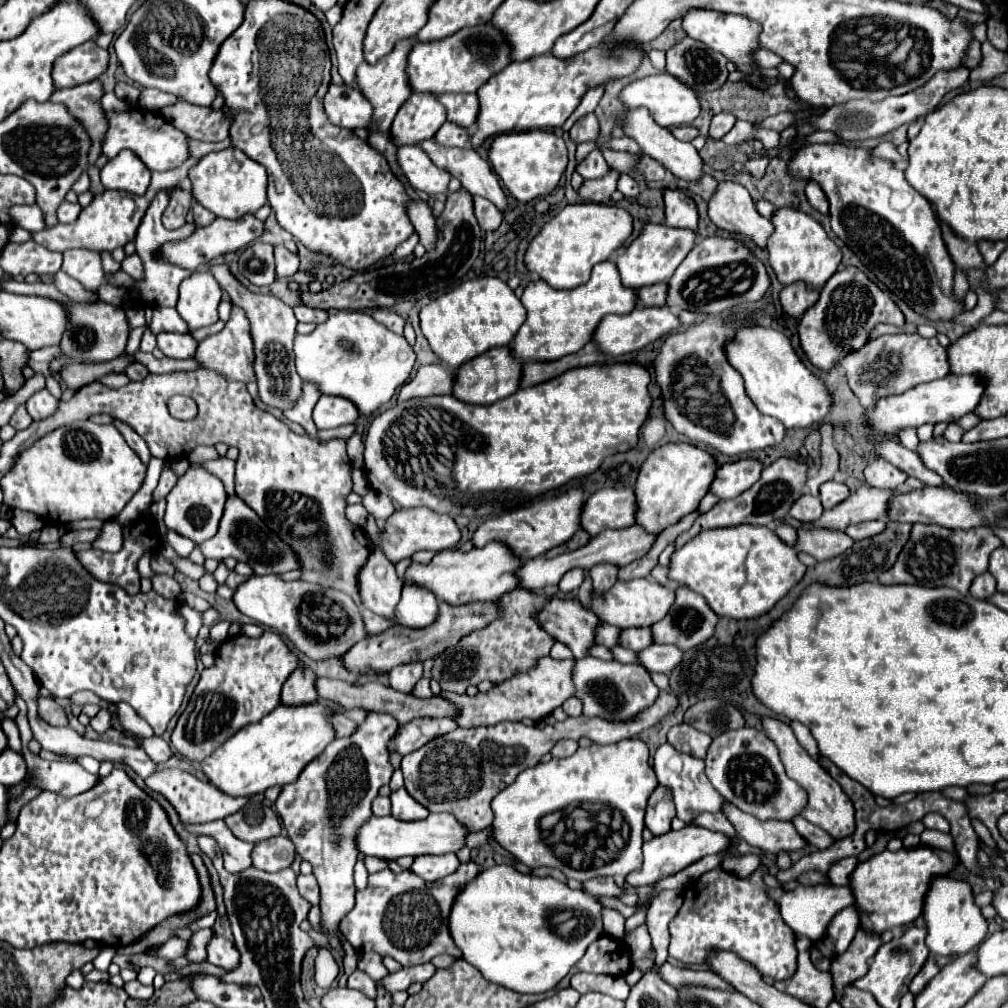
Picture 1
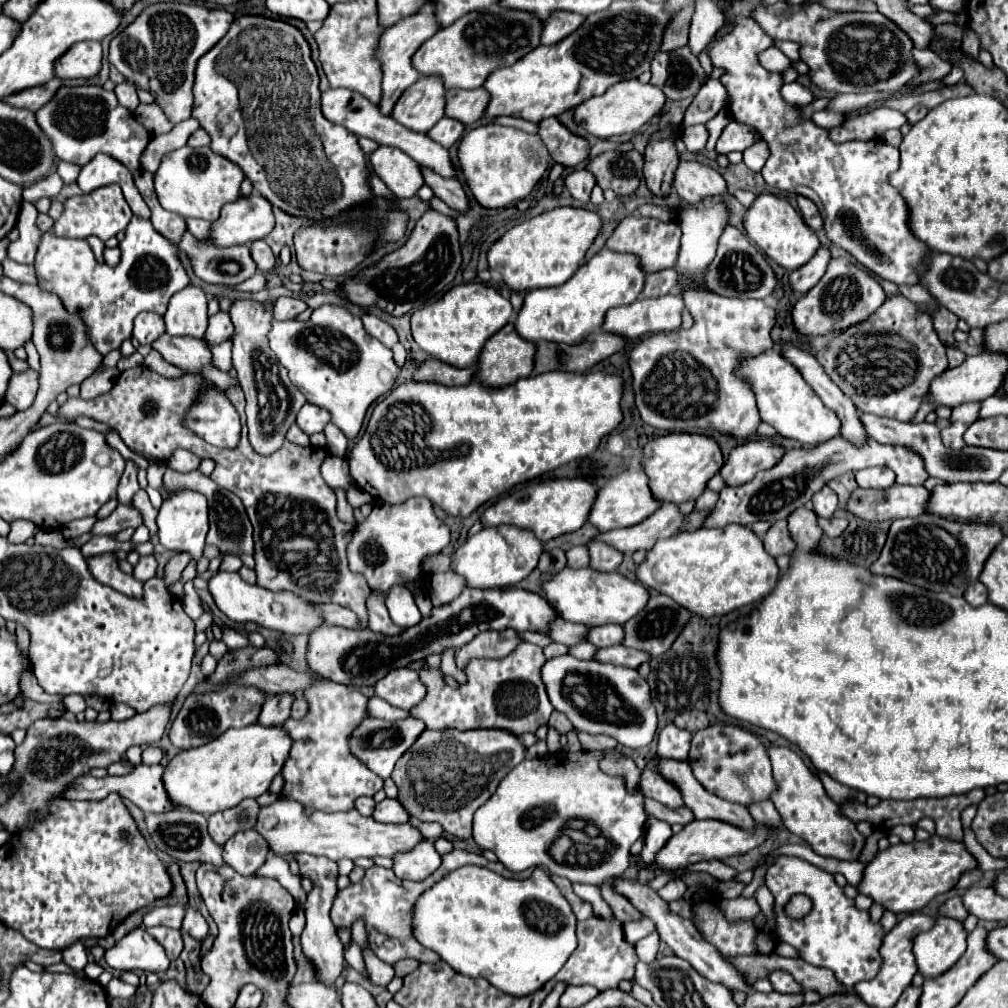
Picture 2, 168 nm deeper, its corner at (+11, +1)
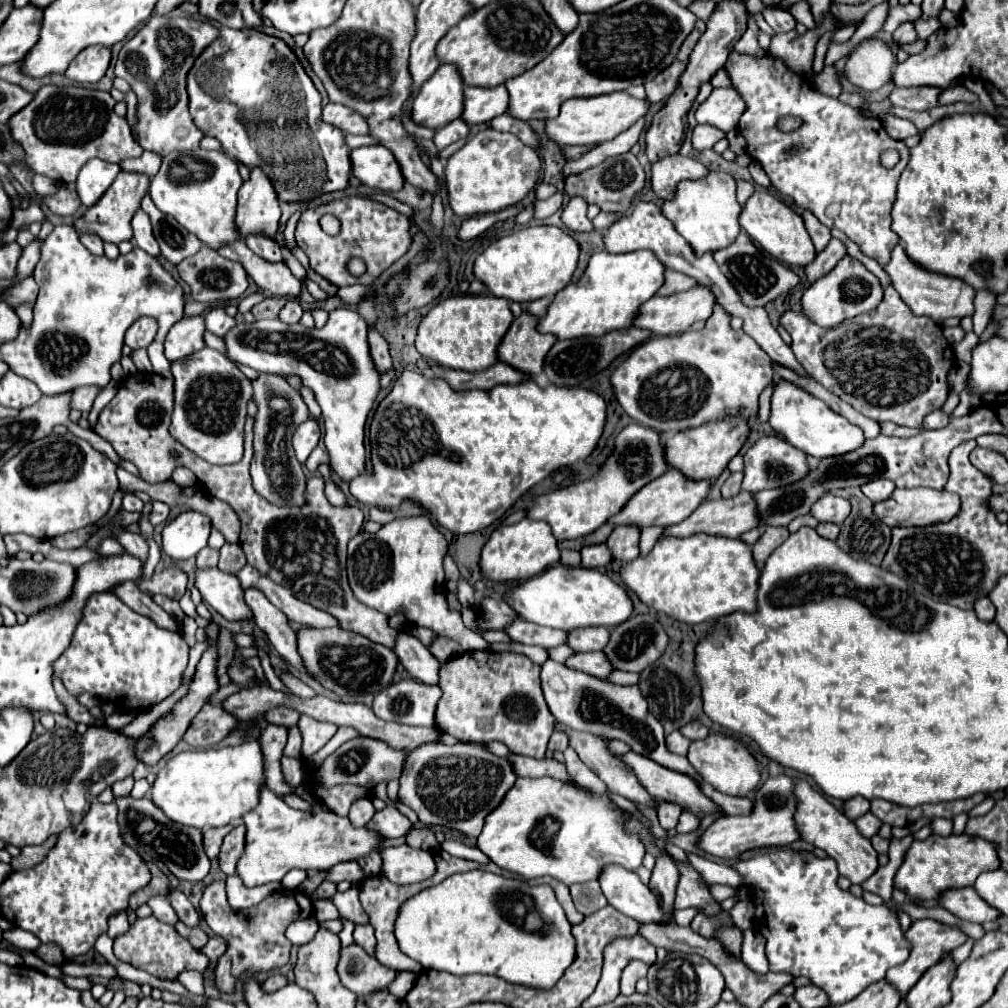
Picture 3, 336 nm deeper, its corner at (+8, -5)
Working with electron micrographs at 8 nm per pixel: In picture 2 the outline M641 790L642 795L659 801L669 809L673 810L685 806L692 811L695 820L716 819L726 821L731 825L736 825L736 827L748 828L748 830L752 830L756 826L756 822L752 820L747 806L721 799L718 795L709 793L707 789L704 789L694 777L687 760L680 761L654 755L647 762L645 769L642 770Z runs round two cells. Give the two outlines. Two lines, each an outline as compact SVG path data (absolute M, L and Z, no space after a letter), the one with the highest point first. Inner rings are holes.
M654 755L647 762L645 769L642 770L642 795L655 799L655 801L659 801L659 803L672 810L685 806L684 800L680 796L680 791L672 783L665 781L657 772L656 766L659 758L659 755Z
M660 757L659 760L657 760L656 768L659 775L661 775L665 781L672 783L672 785L680 791L680 796L682 800L684 800L685 807L692 811L695 820L716 819L726 821L727 823L731 823L731 825L736 825L736 827L748 828L748 830L752 830L754 826L756 826L756 822L752 820L747 806L739 805L727 799L721 799L718 795L709 793L707 789L704 789L696 777L694 777L692 768L690 764L687 763L687 760L680 761Z

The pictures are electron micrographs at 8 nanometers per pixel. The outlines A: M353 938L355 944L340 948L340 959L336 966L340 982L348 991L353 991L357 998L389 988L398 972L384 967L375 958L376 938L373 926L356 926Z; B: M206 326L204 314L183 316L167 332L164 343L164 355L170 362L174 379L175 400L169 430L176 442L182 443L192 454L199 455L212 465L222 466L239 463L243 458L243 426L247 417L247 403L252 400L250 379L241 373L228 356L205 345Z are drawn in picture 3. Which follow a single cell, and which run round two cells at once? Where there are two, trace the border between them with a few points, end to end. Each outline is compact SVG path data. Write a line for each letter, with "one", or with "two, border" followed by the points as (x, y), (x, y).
A: two, border (355, 944), (358, 944), (374, 958)
B: two, border (205, 346), (185, 357), (170, 362)

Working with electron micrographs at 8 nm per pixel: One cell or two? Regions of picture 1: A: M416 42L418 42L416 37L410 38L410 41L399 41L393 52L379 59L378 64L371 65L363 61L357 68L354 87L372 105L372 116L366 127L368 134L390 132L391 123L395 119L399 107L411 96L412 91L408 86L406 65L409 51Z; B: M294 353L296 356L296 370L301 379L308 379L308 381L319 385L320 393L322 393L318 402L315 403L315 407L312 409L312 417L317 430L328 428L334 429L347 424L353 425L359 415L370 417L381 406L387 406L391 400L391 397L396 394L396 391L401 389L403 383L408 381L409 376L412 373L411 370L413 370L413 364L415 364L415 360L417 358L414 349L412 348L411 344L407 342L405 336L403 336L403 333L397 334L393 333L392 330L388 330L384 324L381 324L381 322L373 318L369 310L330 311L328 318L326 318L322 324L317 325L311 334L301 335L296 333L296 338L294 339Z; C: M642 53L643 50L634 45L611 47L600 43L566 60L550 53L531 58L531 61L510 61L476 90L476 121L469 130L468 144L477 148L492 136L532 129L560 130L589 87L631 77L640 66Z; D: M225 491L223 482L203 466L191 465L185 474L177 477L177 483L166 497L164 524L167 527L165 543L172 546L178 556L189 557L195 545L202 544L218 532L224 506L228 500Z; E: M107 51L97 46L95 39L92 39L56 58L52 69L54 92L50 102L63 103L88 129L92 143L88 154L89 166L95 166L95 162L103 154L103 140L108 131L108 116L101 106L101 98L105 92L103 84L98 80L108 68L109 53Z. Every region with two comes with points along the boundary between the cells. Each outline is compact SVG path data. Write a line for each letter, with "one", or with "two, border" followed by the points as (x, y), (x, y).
A: one
B: two, border (322, 394), (329, 393), (346, 397), (354, 404), (360, 414)
C: one
D: two, border (167, 528), (170, 527), (176, 532), (181, 533), (195, 544)
E: two, border (97, 79), (75, 85), (54, 91)

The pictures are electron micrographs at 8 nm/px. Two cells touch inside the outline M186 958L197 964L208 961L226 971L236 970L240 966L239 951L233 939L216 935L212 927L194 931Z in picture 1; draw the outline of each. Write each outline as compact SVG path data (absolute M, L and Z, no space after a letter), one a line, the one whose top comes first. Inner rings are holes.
M212 927L194 931L190 939L190 949L186 955L187 960L197 964L207 961L207 948L214 935L216 933Z
M214 935L209 942L207 961L215 966L233 971L240 966L240 955L234 946L233 939L229 936Z

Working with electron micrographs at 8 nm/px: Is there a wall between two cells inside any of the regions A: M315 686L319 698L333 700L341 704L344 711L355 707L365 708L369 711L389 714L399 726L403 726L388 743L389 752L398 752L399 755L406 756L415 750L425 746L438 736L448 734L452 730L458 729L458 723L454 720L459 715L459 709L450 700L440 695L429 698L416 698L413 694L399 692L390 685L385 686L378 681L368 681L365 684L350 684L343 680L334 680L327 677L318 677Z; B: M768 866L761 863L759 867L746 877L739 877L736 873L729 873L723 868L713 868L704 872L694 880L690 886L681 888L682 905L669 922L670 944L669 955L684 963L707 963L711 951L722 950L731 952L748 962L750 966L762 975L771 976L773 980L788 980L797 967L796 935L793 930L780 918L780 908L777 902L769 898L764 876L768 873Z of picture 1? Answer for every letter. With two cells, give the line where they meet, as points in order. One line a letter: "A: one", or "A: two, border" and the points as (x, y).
A: two, border (453, 719), (451, 717), (419, 716), (414, 717), (403, 726)
B: one

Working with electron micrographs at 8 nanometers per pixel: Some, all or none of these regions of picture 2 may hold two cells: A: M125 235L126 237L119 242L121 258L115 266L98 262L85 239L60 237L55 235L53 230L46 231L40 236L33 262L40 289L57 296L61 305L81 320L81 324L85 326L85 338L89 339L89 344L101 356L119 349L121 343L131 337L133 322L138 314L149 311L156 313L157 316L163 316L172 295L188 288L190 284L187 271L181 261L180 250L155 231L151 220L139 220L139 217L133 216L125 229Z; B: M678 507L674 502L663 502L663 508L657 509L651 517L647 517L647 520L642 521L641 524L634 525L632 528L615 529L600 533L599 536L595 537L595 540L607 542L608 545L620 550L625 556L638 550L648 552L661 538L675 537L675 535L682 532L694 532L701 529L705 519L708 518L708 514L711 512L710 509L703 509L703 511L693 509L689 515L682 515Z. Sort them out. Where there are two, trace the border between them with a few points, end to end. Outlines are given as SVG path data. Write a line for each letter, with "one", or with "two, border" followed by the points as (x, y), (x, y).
A: one
B: one

